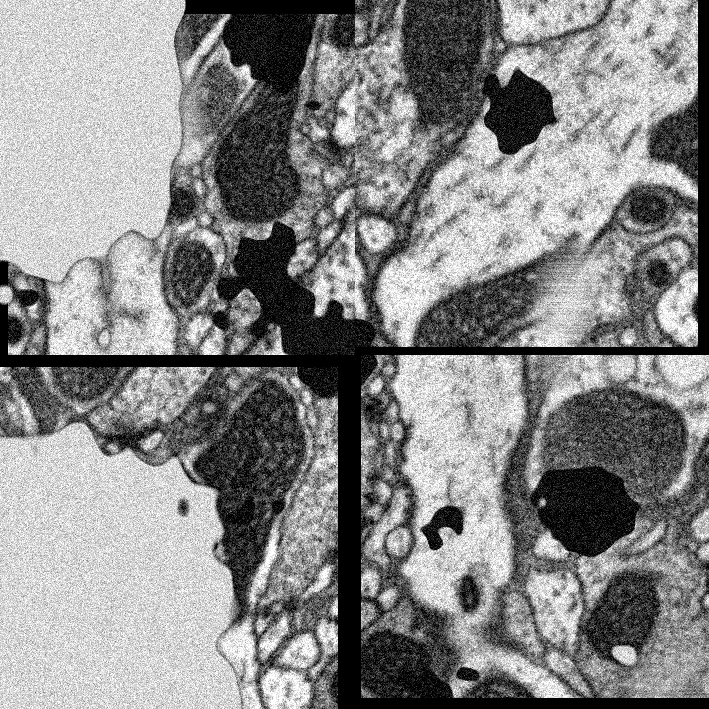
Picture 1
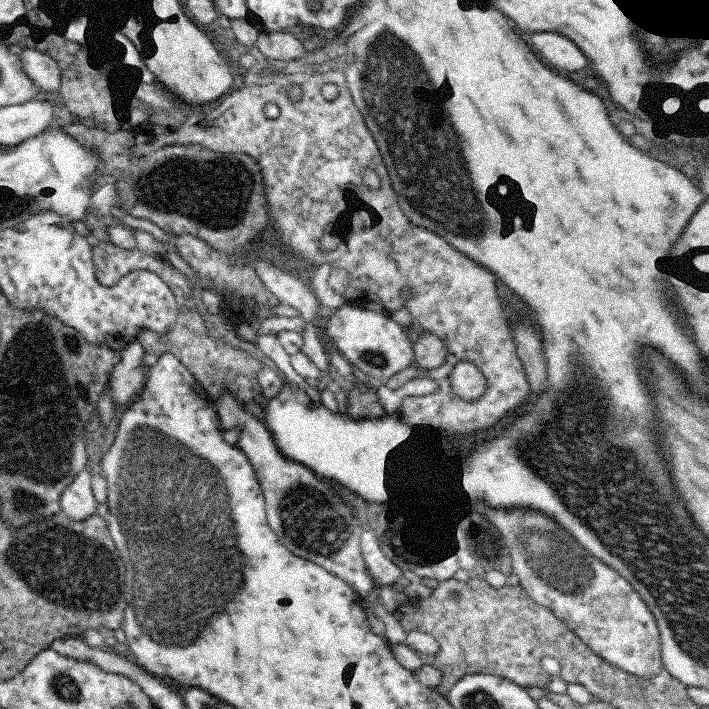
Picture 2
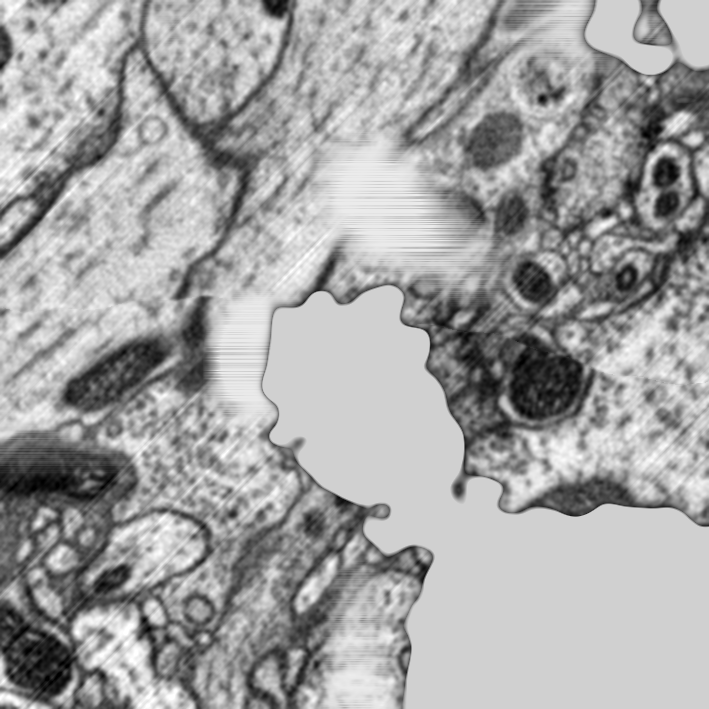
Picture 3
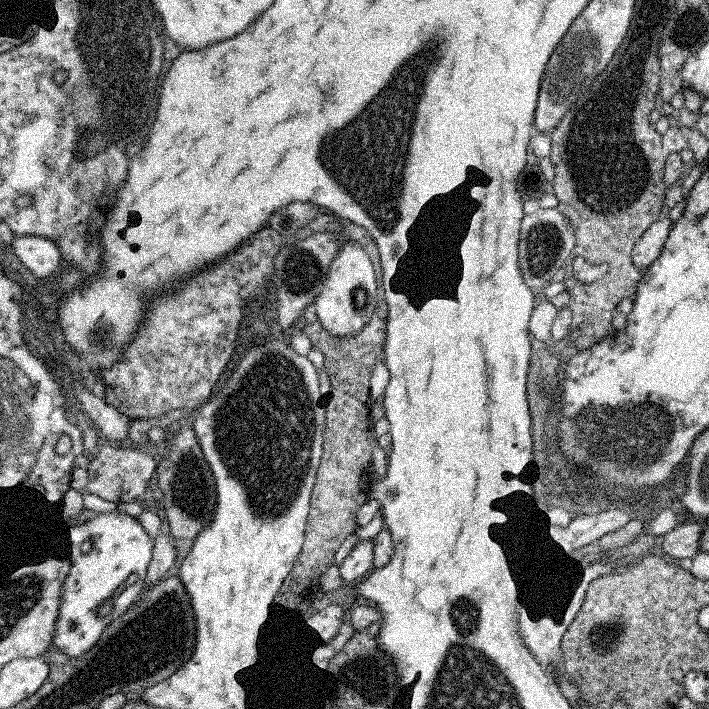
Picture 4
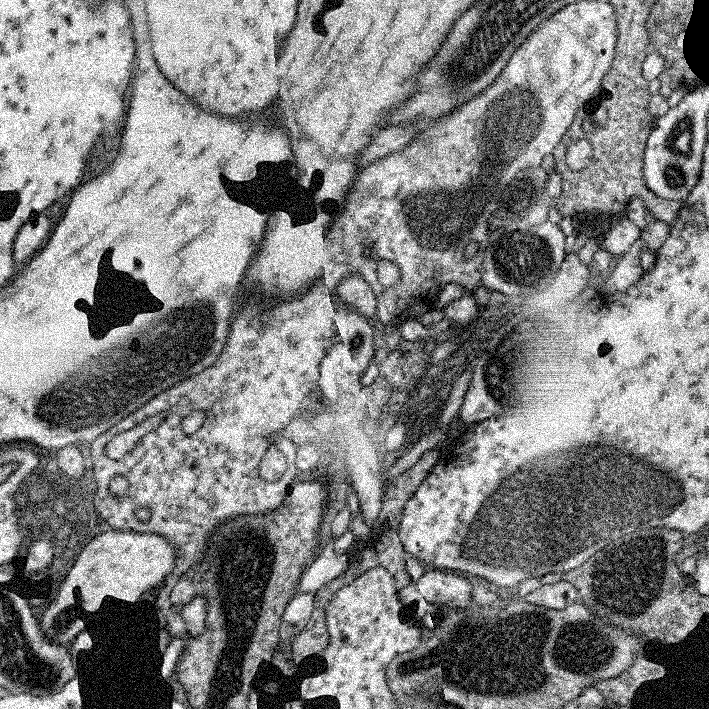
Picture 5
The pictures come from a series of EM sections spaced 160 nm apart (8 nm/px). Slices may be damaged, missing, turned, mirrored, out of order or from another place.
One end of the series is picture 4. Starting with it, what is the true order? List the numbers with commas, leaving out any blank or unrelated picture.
4, 1, 2, 5, 3

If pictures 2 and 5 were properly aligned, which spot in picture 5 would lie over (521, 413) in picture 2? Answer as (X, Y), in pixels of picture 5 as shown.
(386, 175)

